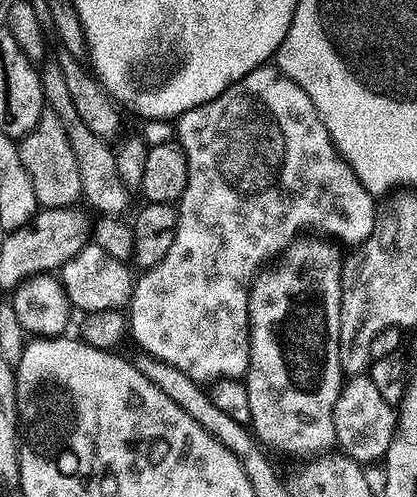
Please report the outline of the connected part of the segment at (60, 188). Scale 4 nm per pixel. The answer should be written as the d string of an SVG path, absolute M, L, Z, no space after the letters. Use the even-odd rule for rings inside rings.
M42 110L32 132L20 139L19 160L23 168L27 168L27 176L35 187L38 207L50 210L72 206L78 201L76 198L82 197L79 164L75 164L75 152L71 152L71 140L67 140L65 126L53 110Z

